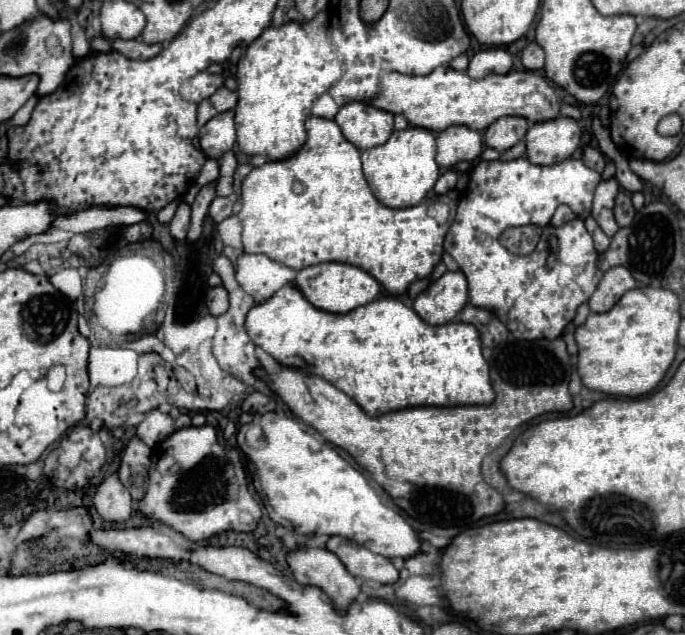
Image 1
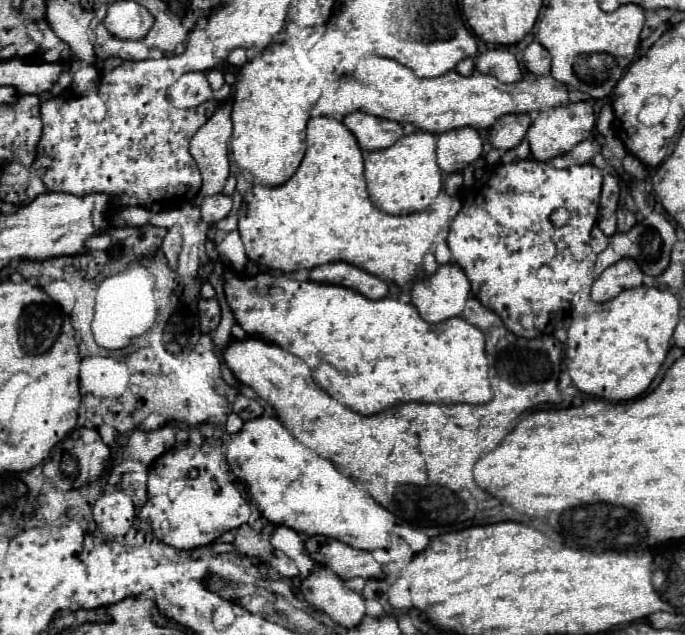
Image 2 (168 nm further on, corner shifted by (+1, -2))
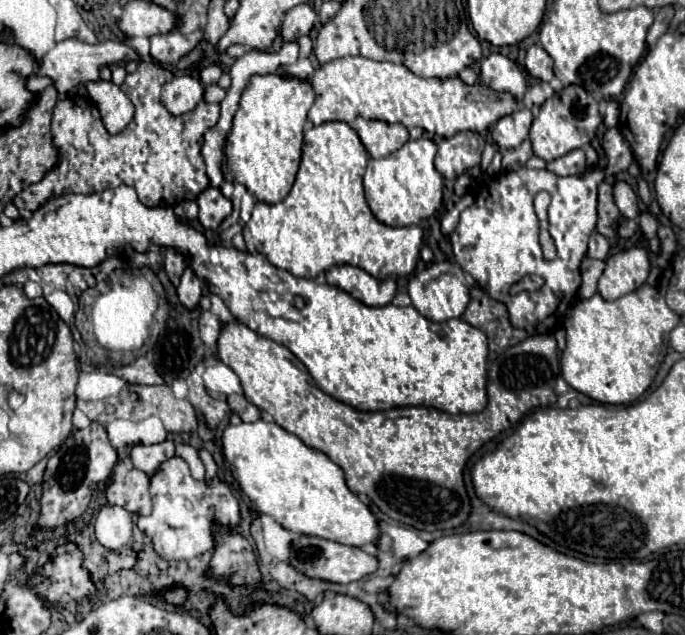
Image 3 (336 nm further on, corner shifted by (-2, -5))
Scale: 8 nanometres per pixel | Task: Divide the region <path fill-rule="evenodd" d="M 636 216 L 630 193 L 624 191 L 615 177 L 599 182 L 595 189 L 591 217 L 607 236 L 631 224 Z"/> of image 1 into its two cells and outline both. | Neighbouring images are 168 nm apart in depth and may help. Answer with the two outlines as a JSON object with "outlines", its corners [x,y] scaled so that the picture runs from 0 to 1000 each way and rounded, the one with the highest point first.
{"outlines":[[[[892,279],[888,283],[874,287],[867,304],[863,342],[872,348],[877,362],[891,373],[905,362],[905,356],[902,356],[896,343],[898,313],[905,298],[902,283]]],[[[907,296],[898,313],[896,343],[902,356],[905,356],[905,359],[911,359],[921,353],[926,340],[928,340],[928,328],[924,326],[920,304]]]]}

